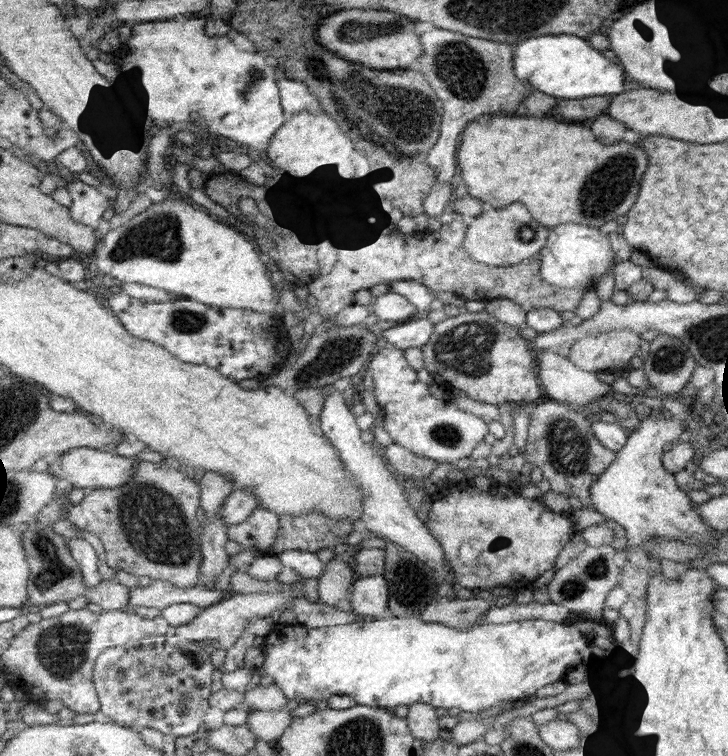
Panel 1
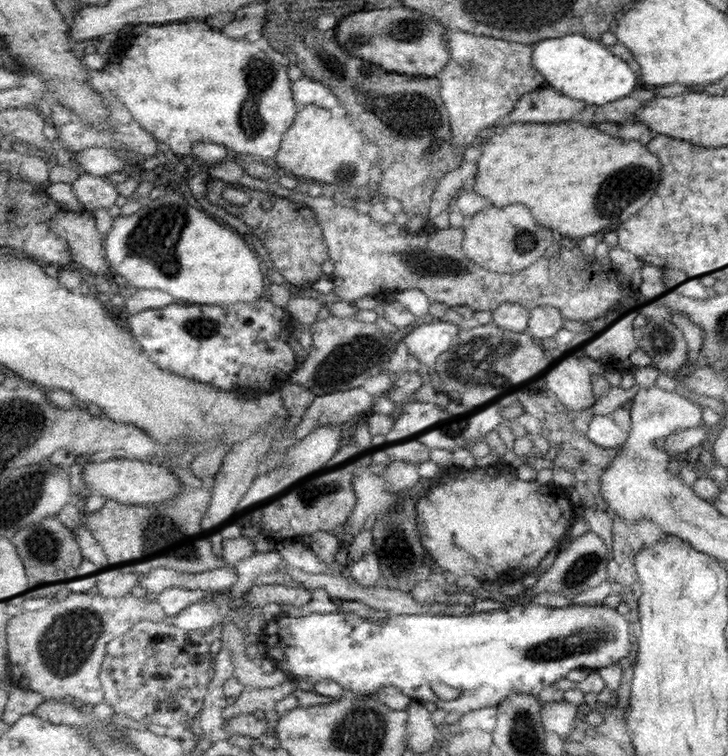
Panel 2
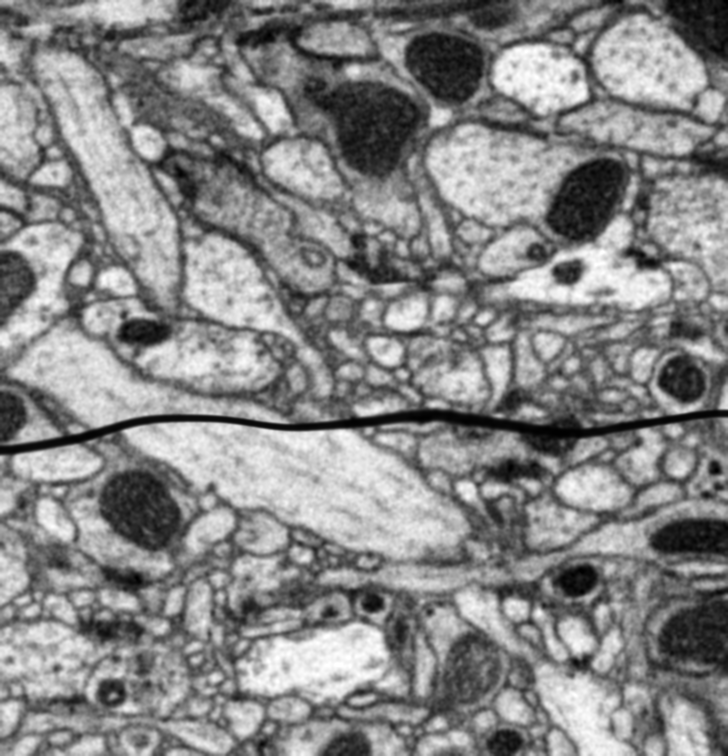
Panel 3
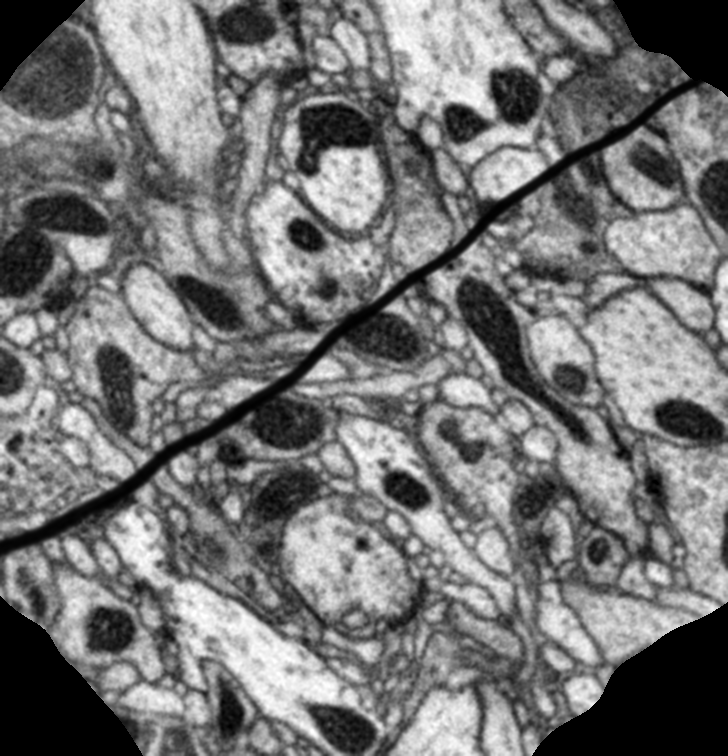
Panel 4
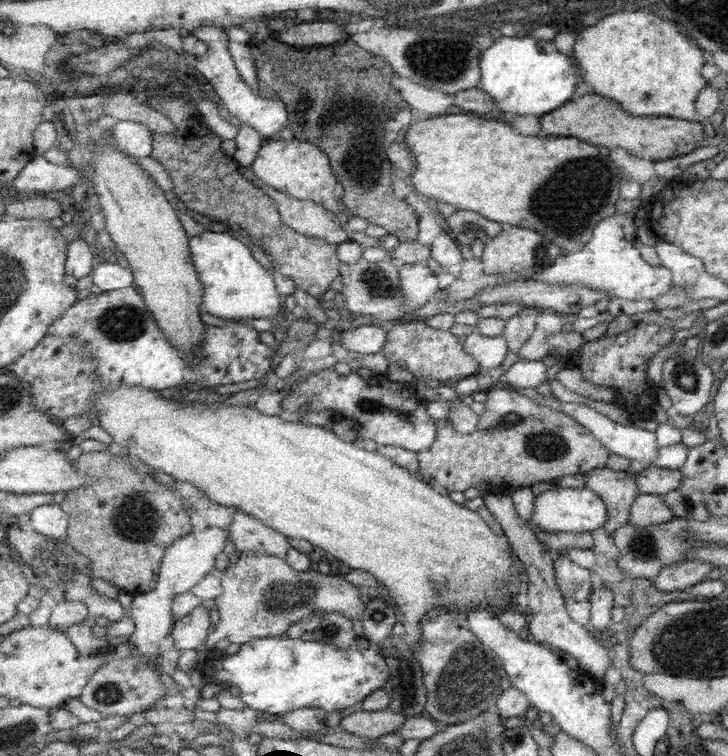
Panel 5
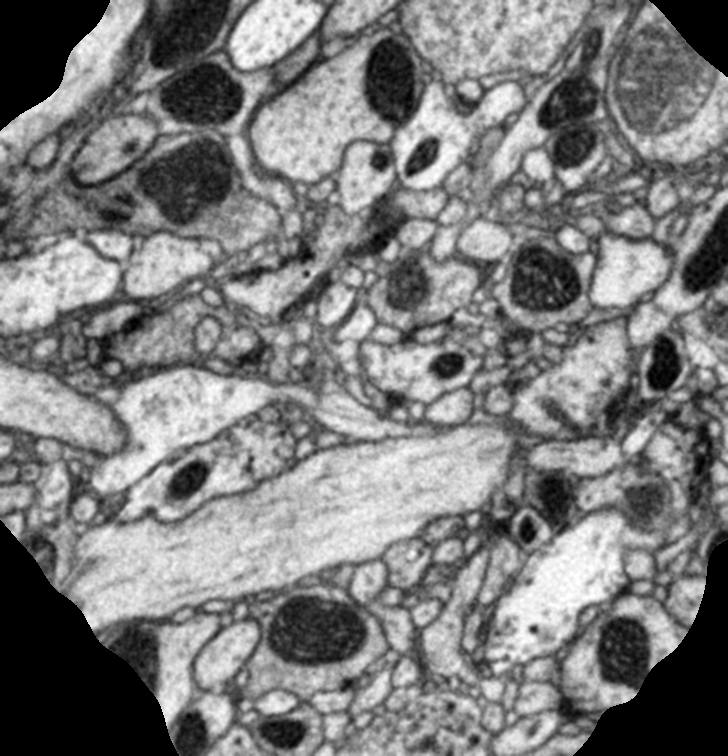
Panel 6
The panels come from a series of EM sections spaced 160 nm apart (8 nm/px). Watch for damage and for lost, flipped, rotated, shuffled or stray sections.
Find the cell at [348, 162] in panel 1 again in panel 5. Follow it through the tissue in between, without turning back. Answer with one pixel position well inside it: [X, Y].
[300, 168]

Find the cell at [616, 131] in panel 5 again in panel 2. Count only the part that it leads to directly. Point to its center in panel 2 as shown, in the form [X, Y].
[705, 120]

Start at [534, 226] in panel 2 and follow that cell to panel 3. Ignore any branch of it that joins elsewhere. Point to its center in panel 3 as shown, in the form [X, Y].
[501, 258]

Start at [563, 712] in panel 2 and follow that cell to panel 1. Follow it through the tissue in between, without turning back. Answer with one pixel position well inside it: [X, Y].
[558, 735]

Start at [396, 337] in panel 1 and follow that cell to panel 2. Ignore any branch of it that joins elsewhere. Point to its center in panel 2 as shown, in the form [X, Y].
[426, 343]

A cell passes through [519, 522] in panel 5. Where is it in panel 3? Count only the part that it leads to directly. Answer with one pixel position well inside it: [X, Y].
[580, 637]

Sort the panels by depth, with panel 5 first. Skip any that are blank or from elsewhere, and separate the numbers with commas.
5, 3, 6, 1, 2, 4

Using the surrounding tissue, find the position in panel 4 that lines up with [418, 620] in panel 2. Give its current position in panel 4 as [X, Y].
[221, 586]

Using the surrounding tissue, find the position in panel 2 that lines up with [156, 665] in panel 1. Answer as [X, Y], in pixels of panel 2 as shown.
[153, 658]

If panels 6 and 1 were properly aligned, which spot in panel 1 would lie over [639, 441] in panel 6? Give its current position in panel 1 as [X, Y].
[510, 619]

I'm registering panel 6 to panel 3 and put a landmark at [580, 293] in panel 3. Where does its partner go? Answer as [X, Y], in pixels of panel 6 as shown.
[448, 160]

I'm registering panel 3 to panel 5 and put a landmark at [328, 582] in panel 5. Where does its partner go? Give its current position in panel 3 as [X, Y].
[327, 575]

